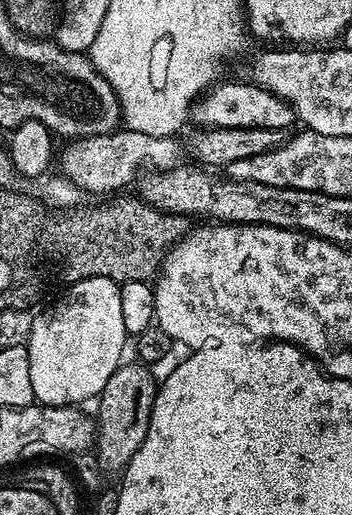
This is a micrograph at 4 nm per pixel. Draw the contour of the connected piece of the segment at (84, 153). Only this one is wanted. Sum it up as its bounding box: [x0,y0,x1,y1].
[58,130,182,194]

